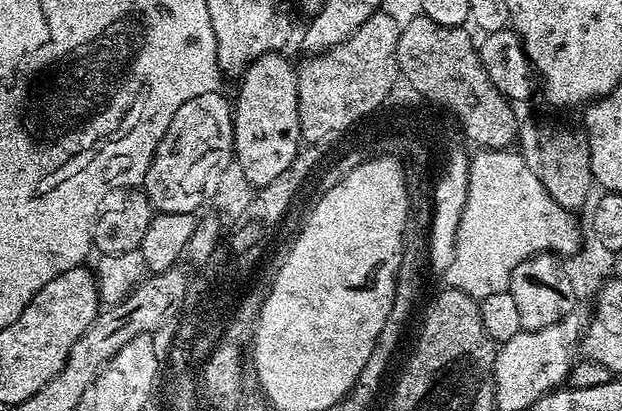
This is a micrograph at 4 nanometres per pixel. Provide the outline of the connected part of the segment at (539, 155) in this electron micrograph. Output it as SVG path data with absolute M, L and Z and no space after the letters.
M526 123L520 126L517 140L517 149L524 159L531 173L539 178L540 183L555 202L568 211L575 211L587 199L591 189L594 188L593 174L591 173L589 136L582 128L569 129L557 125L541 125L539 123Z

